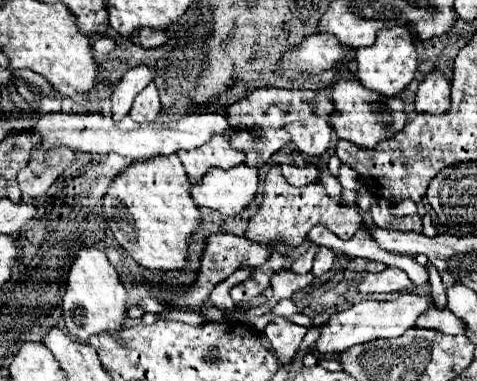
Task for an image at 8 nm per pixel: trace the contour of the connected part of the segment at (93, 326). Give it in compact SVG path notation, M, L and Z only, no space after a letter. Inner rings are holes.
M95 247L79 249L69 269L67 291L63 299L63 317L65 317L67 333L77 337L81 343L87 343L91 335L99 335L99 333L109 333L119 343L123 343L119 333L127 319L127 301L129 297L121 283L121 277L117 269L107 261L105 251L99 251Z

